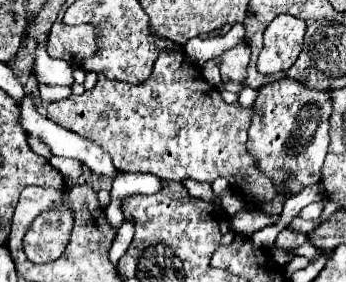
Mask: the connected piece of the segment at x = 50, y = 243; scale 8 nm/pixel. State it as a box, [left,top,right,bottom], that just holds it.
[24,205,74,263]

